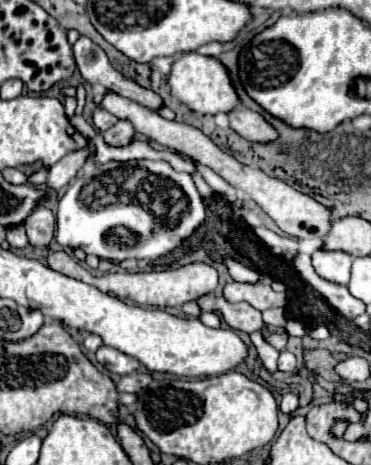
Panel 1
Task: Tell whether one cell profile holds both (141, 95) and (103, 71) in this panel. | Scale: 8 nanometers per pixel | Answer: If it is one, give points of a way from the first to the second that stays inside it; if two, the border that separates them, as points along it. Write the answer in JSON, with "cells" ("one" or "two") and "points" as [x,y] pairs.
{"cells":"one","points":[[122,84]]}

